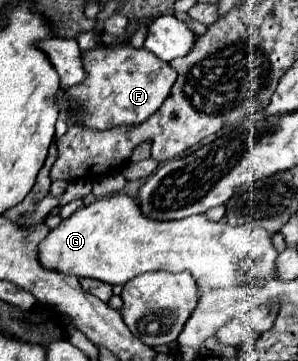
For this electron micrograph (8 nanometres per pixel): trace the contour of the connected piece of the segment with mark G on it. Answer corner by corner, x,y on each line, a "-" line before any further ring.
126,194
102,198
84,206
68,220
54,228
48,240
38,246
40,260
48,268
80,278
96,278
108,284
126,284
138,274
166,270
188,270
198,290
220,288
228,282
244,284
246,280
274,280
278,250
272,244
272,234
250,224
230,226
226,220
212,222
204,214
182,220
150,220
142,214
138,202

